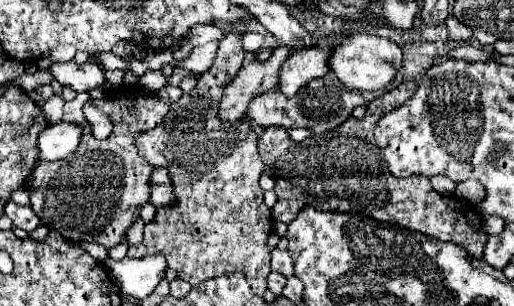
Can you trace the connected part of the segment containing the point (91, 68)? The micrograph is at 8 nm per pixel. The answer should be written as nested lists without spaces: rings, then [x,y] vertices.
[[[73,61],[51,63],[49,73],[53,75],[55,81],[59,81],[61,85],[73,87],[77,93],[103,87],[107,81],[107,77],[105,77],[107,71],[101,63],[85,63],[85,65],[77,65]]]

